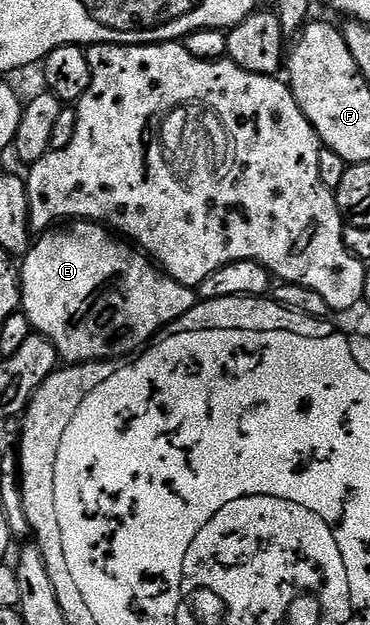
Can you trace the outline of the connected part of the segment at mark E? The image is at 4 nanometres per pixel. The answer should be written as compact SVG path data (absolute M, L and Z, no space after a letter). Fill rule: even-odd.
M73 220L68 224L58 225L48 232L42 233L41 238L30 245L29 251L23 255L19 266L19 281L21 283L20 309L27 316L30 327L36 333L42 334L57 350L58 359L65 364L80 364L83 362L108 362L109 359L122 359L140 351L175 320L179 320L189 309L196 306L199 299L190 287L179 284L170 278L164 270L158 268L140 249L134 248L128 241L122 240L116 233L110 232L104 225L88 220Z

